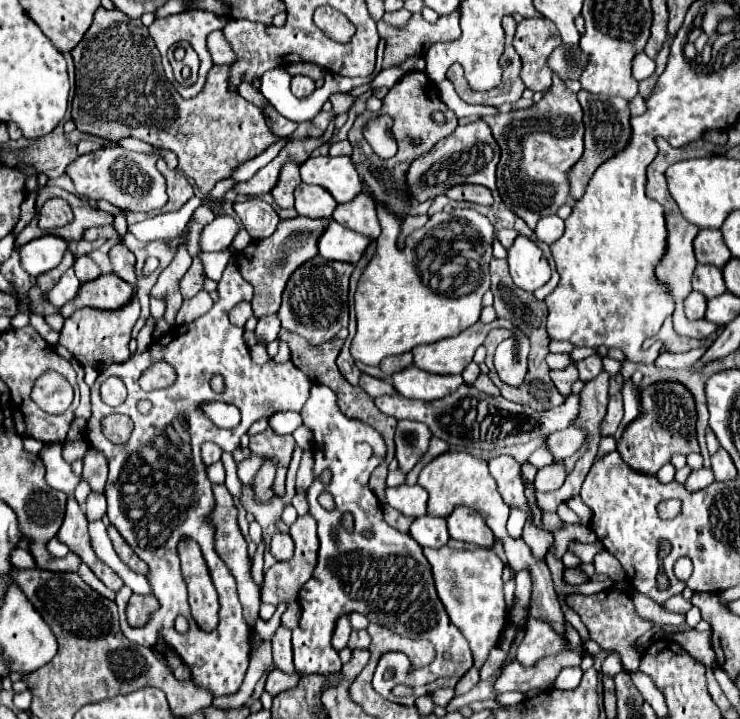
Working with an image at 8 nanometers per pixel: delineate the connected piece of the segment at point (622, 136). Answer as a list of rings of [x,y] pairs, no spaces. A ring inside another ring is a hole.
[[[580,90],[578,92],[578,102],[584,110],[584,154],[582,158],[572,166],[572,170],[568,170],[568,182],[570,182],[570,204],[574,204],[576,200],[580,200],[580,196],[584,196],[584,188],[588,186],[588,180],[592,178],[592,172],[596,172],[596,168],[600,164],[604,164],[604,160],[616,156],[616,152],[622,152],[628,146],[630,140],[630,108],[628,108],[628,100],[624,98],[612,98],[612,96],[596,96],[592,92]]]

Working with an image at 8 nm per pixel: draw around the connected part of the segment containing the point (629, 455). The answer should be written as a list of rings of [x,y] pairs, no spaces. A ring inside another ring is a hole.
[[[660,380],[640,390],[642,412],[624,428],[616,450],[624,456],[624,462],[638,472],[656,474],[660,466],[670,462],[674,454],[688,456],[690,452],[700,452],[696,440],[696,420],[698,412],[694,406],[694,396],[684,388],[682,382]]]

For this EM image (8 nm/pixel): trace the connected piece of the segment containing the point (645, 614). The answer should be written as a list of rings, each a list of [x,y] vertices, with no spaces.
[[[632,590],[631,598],[635,606],[636,613],[643,619],[656,624],[679,626],[685,623],[685,615],[668,612],[654,600]]]

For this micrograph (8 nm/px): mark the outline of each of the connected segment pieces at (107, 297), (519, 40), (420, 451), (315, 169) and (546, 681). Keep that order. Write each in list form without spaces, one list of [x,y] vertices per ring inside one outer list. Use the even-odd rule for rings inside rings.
[[[102,274],[92,282],[84,282],[78,290],[78,294],[62,306],[62,316],[68,318],[78,308],[90,306],[90,308],[102,308],[102,310],[114,310],[124,306],[134,294],[134,288],[120,280],[116,274]]]
[[[524,18],[518,24],[514,48],[524,64],[520,78],[524,80],[526,88],[538,92],[552,84],[552,70],[548,68],[546,60],[560,44],[562,40],[556,26],[546,18]]]
[[[400,420],[396,426],[396,460],[400,464],[402,472],[410,472],[422,456],[428,452],[432,432],[428,432],[426,424]]]
[[[316,156],[300,164],[300,176],[306,184],[318,184],[326,188],[338,204],[350,202],[362,192],[360,176],[348,156]]]
[[[566,650],[558,656],[548,656],[544,660],[538,660],[534,666],[522,666],[518,664],[518,660],[514,660],[502,670],[500,678],[496,680],[494,690],[496,692],[508,692],[508,690],[528,692],[532,688],[548,690],[562,668],[580,666],[580,660],[582,658],[572,650]]]

